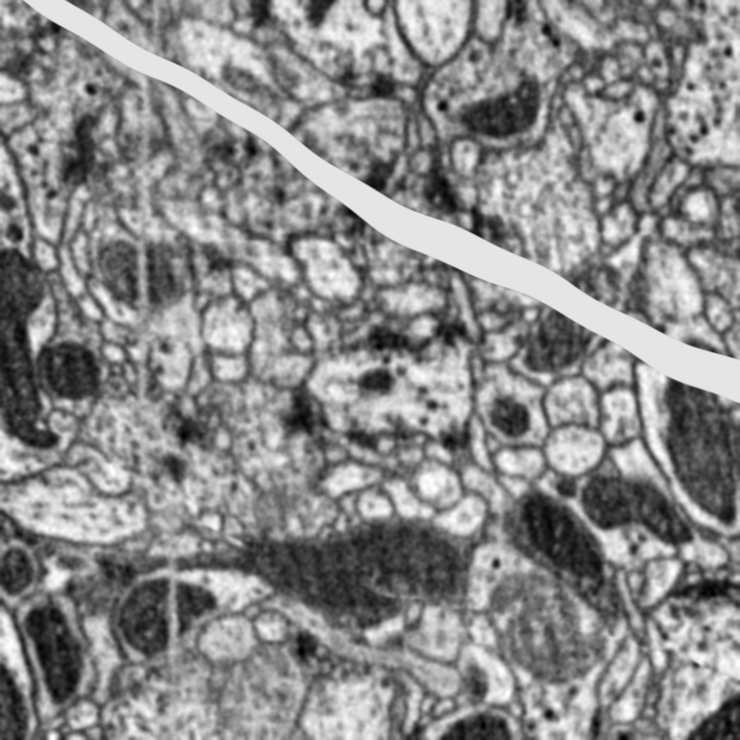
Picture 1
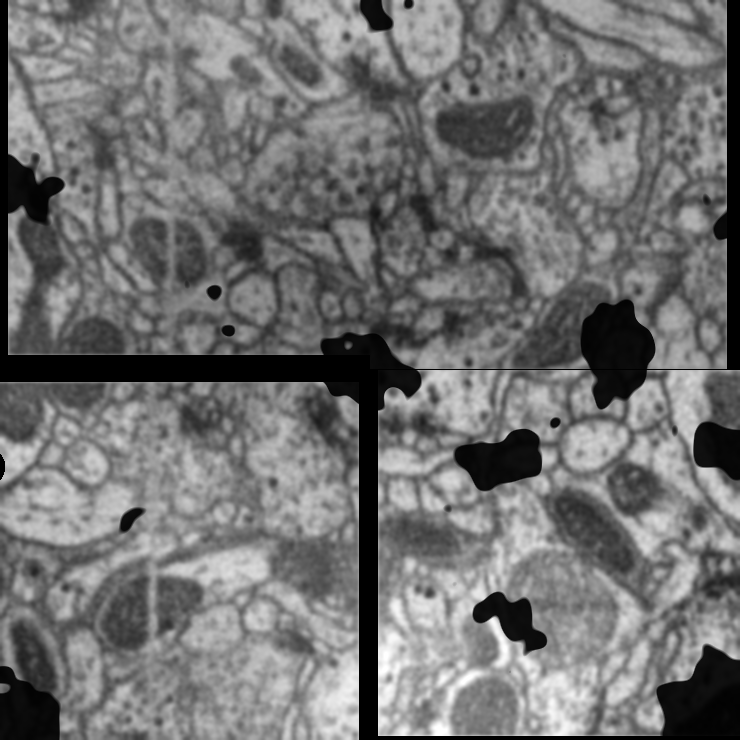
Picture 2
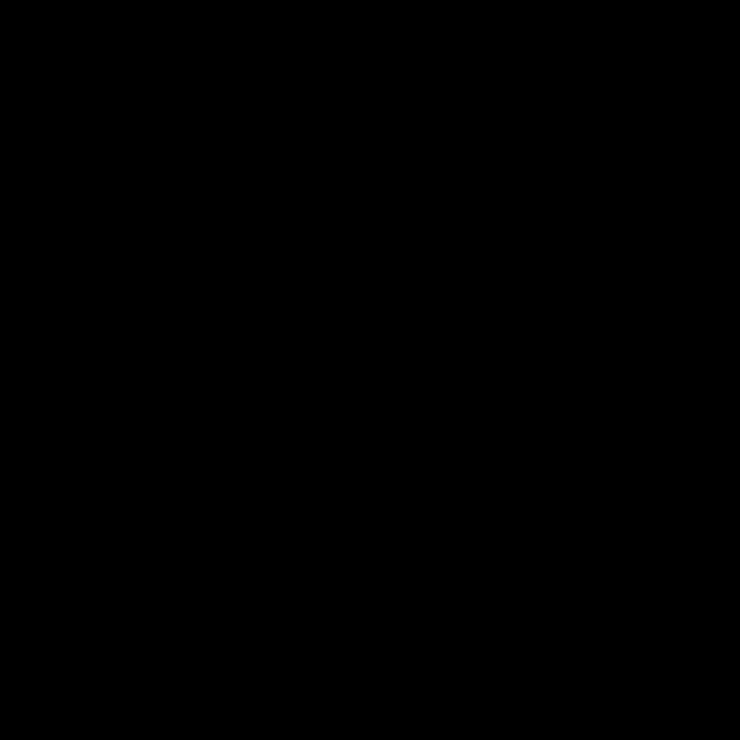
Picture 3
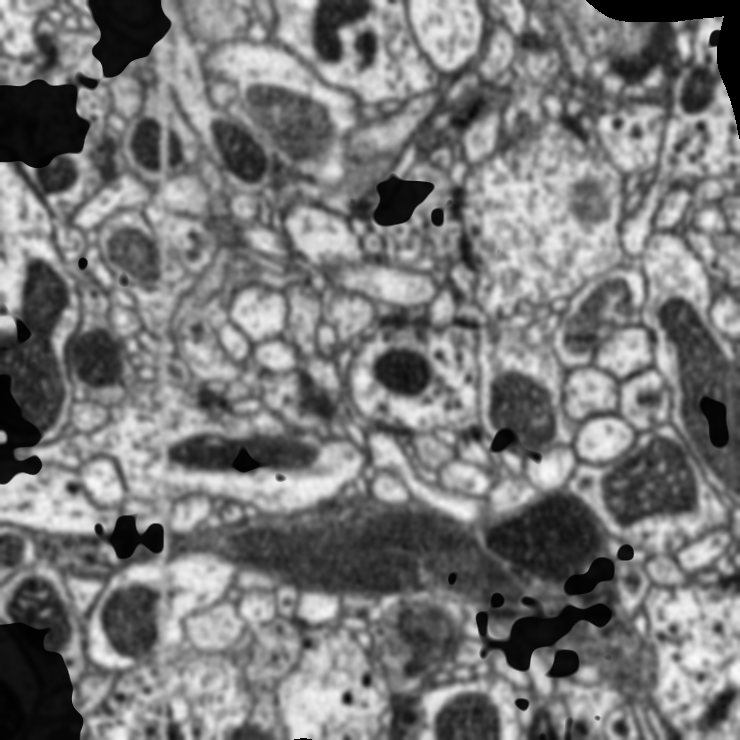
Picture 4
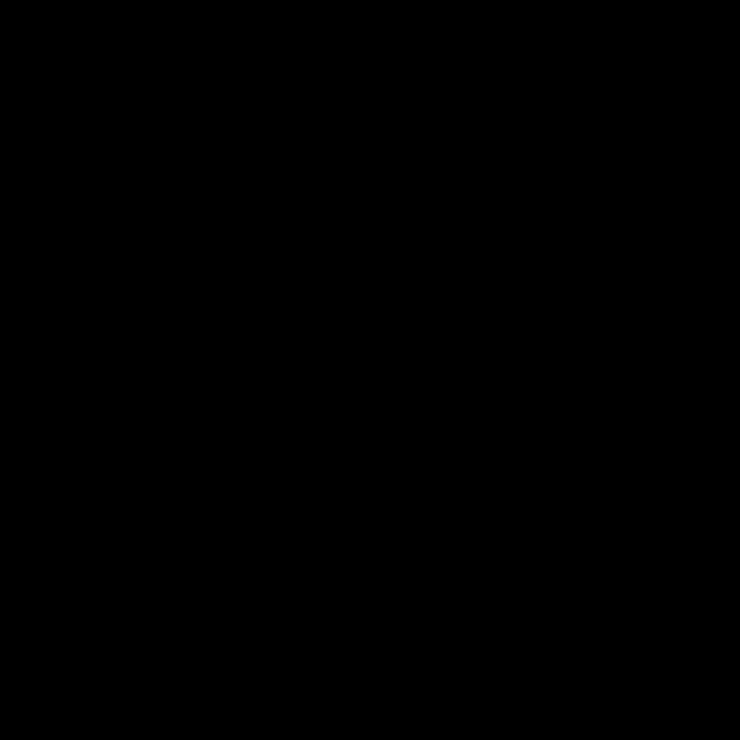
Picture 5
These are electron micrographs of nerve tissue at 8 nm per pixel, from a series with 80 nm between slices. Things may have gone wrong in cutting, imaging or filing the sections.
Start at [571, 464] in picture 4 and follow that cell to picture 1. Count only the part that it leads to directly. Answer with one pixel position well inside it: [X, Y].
[529, 464]

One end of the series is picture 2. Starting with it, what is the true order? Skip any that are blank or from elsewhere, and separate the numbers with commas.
2, 1, 4

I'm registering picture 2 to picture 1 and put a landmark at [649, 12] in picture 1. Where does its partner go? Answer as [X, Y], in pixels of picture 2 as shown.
[643, 27]

